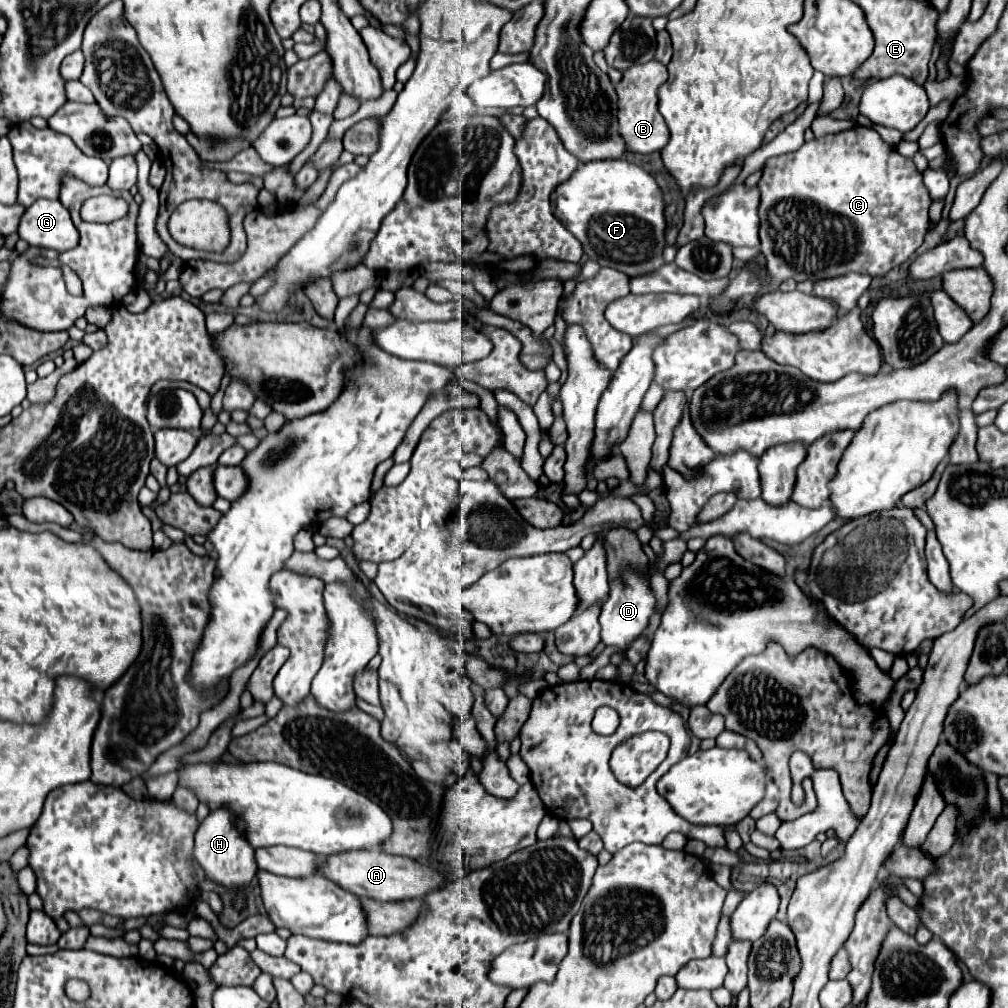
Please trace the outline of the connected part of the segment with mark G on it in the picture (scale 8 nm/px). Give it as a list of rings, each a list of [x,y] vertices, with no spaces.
[[[37,199],[27,207],[17,233],[29,245],[55,251],[67,251],[79,243],[79,233],[69,211],[59,201],[51,199]]]

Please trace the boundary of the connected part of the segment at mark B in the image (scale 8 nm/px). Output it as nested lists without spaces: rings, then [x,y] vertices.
[[[649,61],[643,65],[633,65],[623,73],[623,79],[615,85],[619,97],[619,135],[625,141],[627,151],[633,153],[653,153],[661,151],[667,143],[667,123],[657,111],[657,89],[667,81],[667,67],[659,61]]]

